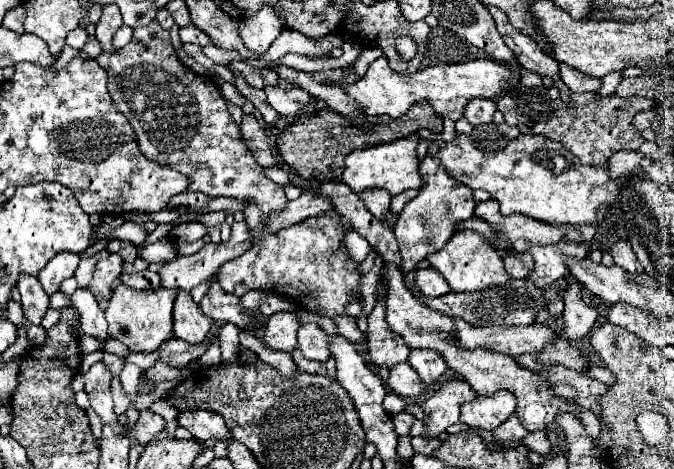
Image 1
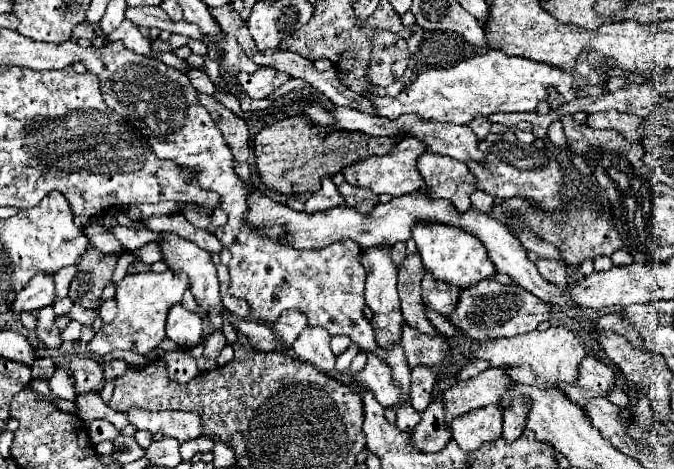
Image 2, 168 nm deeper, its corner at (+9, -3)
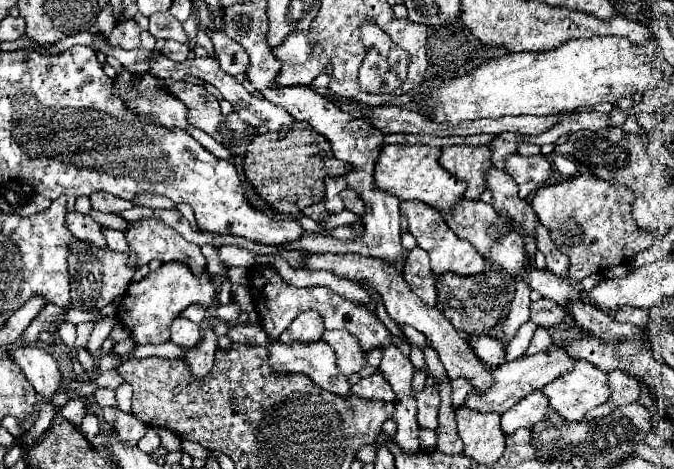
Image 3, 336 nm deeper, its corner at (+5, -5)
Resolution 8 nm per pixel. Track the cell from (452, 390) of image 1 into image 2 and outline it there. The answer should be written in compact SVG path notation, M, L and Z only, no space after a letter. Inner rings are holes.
M489 367L477 377L451 385L443 393L445 421L449 423L471 409L487 407L489 403L499 403L503 393L507 389L513 389L513 385L515 381L505 373L505 369L499 369L499 367Z

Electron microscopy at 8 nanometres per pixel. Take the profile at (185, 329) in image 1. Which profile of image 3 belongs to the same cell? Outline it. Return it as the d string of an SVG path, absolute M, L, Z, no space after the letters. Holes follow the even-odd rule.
M177 317L171 325L171 341L183 349L191 349L201 339L201 327L187 317Z

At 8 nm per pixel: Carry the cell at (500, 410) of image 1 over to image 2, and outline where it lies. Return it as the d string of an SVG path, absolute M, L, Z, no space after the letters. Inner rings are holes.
M487 405L483 409L459 415L451 421L449 427L457 445L465 453L471 453L475 449L481 449L485 443L497 441L501 437L501 421L501 409L497 405Z

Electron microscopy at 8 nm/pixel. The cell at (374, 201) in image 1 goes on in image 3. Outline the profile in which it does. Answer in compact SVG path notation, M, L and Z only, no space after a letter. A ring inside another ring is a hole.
M345 189L343 193L341 193L341 199L343 199L343 203L345 203L345 209L347 211L353 211L355 215L363 215L363 211L365 211L365 207L363 207L363 201L355 195L355 191L351 191L351 189Z

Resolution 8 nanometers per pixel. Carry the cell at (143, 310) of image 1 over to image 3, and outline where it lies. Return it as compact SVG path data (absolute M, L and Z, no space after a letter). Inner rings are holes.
M167 263L157 271L151 271L137 283L131 283L119 305L117 319L131 331L131 339L137 345L161 345L169 341L169 325L189 305L197 303L209 307L215 297L215 285L211 275L195 277L183 263Z

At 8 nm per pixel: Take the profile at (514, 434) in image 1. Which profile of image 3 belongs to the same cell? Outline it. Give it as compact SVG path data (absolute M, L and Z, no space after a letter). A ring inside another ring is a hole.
M535 391L531 395L527 395L525 399L521 399L515 407L511 407L507 413L501 415L501 429L503 433L515 433L521 427L533 427L535 423L539 423L545 413L547 413L549 401L541 391Z

